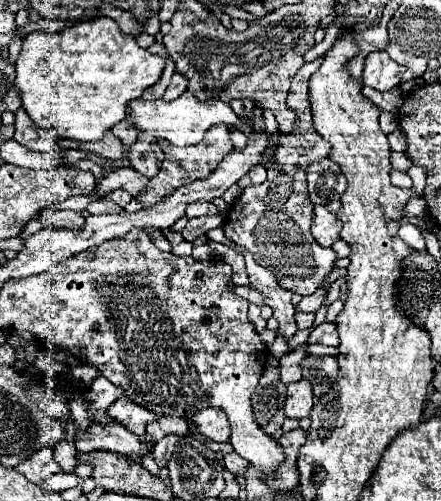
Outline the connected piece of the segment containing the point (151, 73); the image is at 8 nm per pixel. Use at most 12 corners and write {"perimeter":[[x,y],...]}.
{"perimeter":[[102,16],[30,32],[16,86],[32,122],[92,142],[166,58]]}

